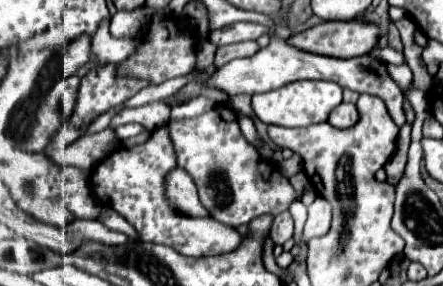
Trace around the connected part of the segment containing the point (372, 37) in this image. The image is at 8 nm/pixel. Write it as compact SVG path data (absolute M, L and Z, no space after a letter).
M324 21L288 39L290 45L318 55L330 57L360 57L370 53L380 37L380 27L370 21Z

